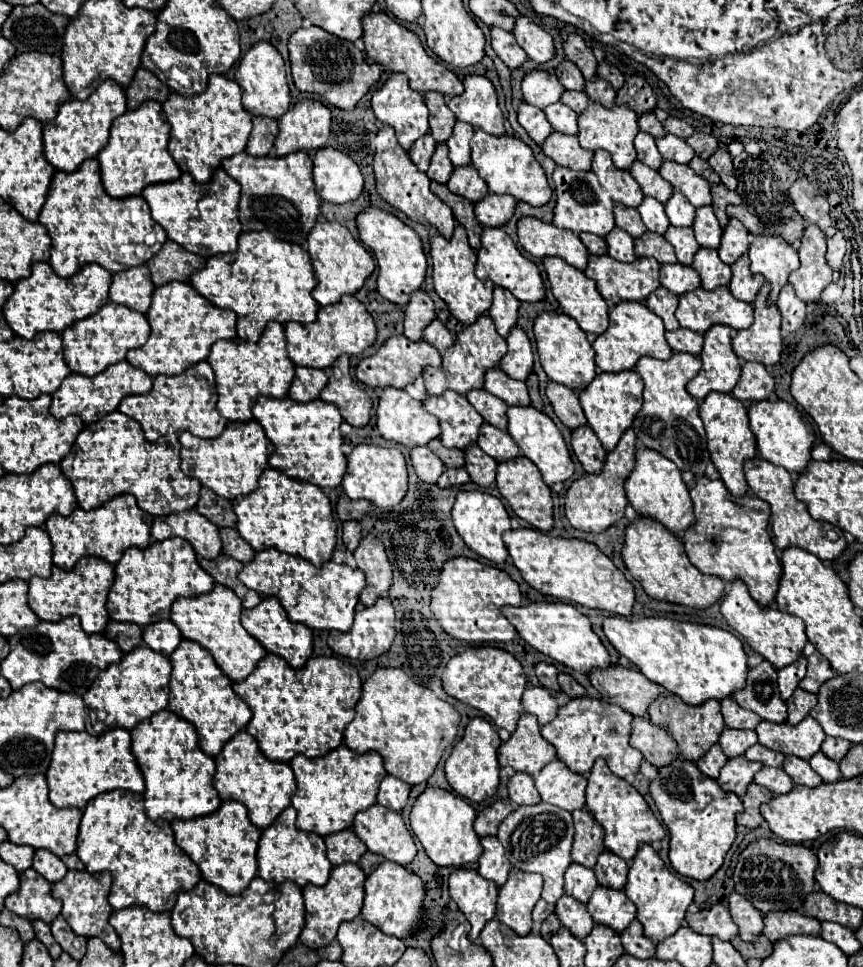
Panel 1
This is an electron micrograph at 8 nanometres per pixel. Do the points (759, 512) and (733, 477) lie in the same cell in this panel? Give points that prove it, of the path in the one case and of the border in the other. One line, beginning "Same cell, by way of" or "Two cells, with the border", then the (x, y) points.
Two cells, with the border (720, 479), (725, 483), (727, 490), (732, 494), (733, 498), (742, 497), (742, 495), (745, 495), (749, 492)

